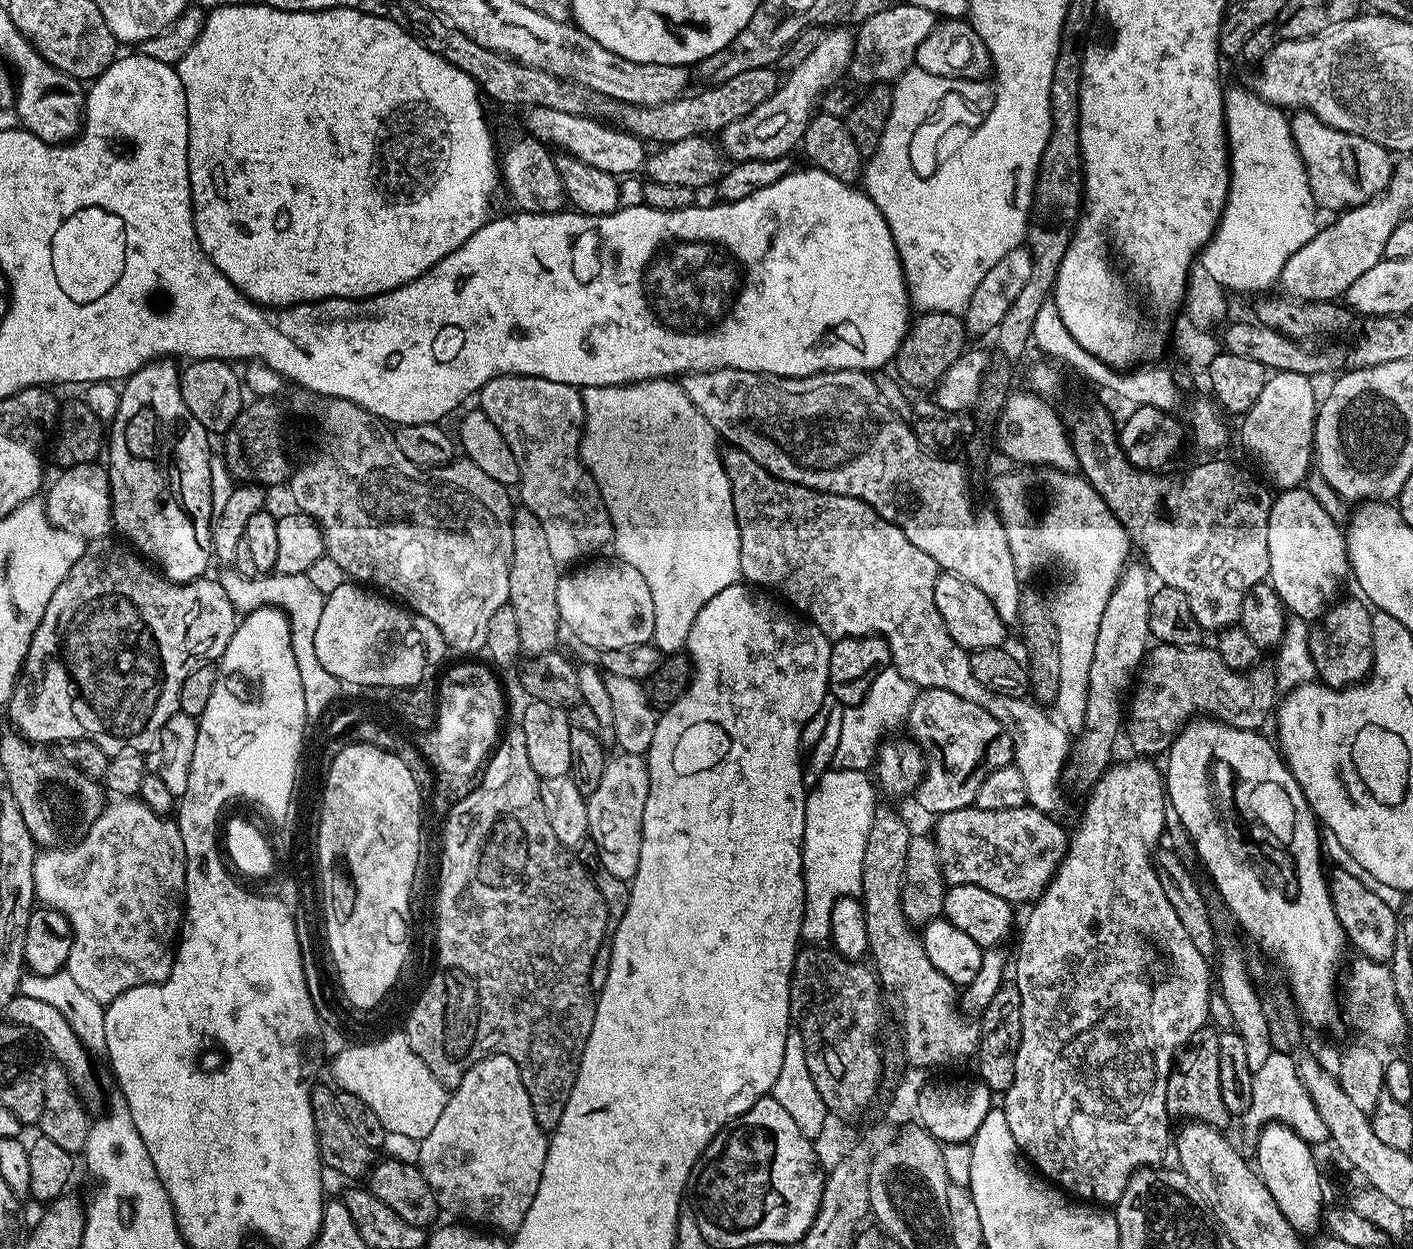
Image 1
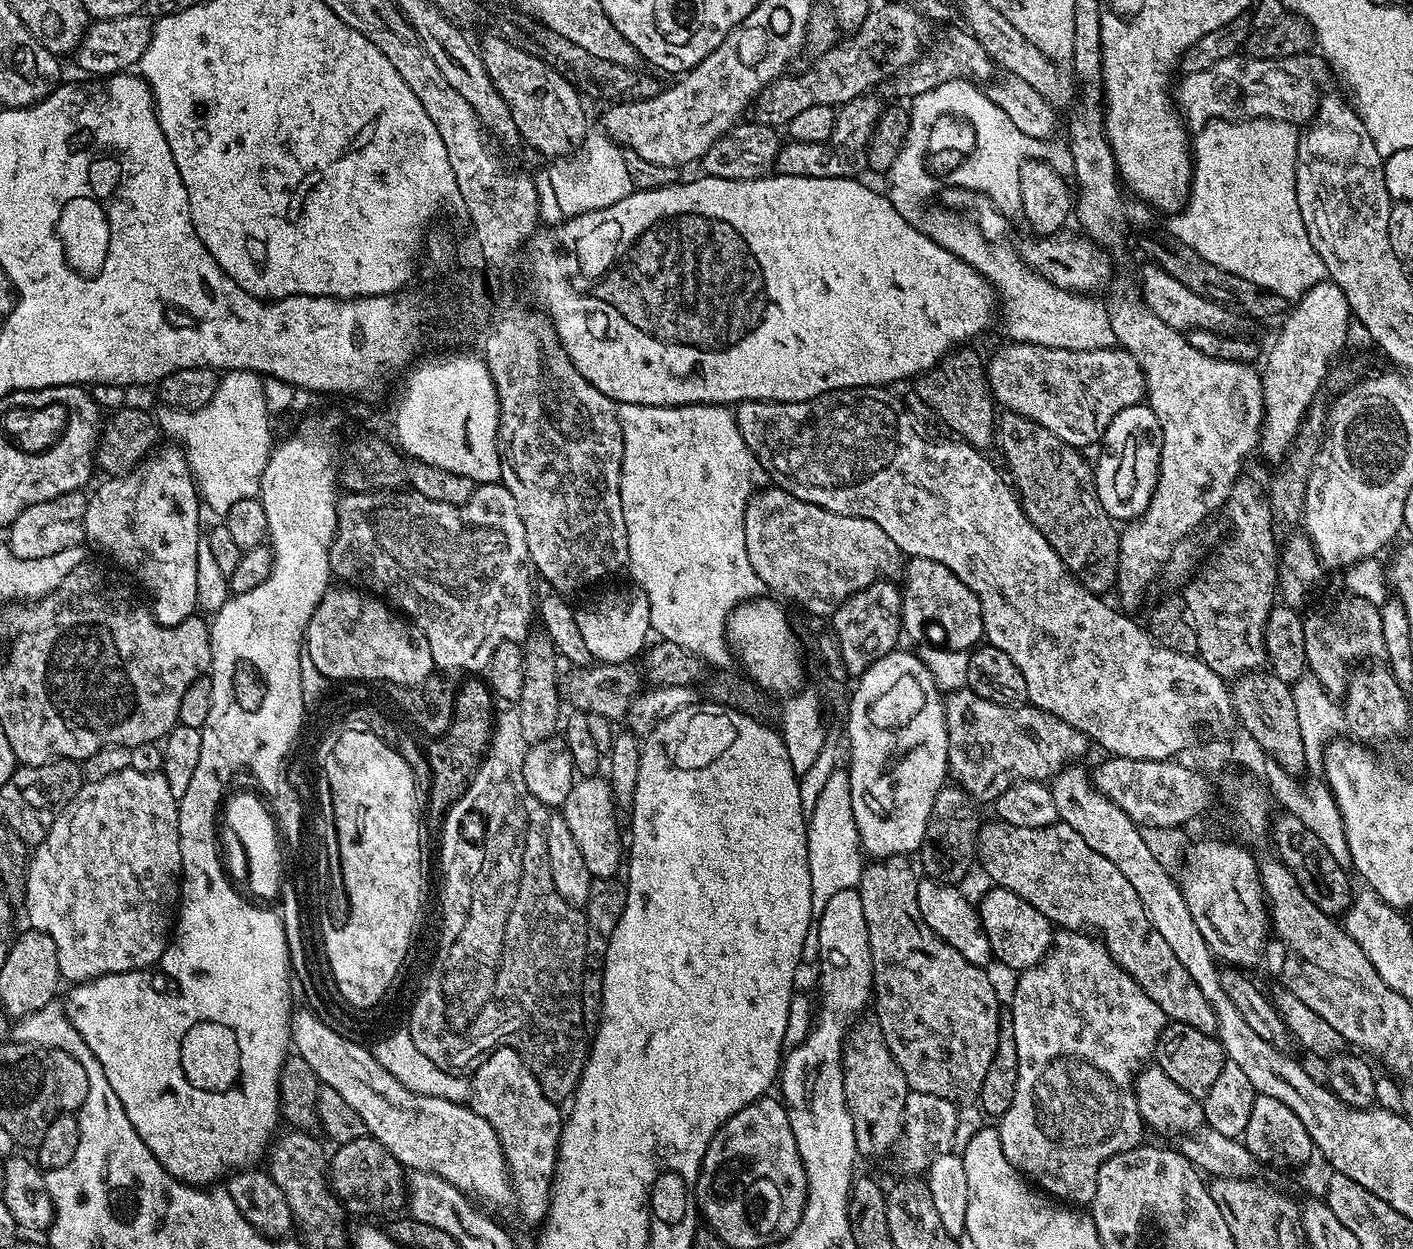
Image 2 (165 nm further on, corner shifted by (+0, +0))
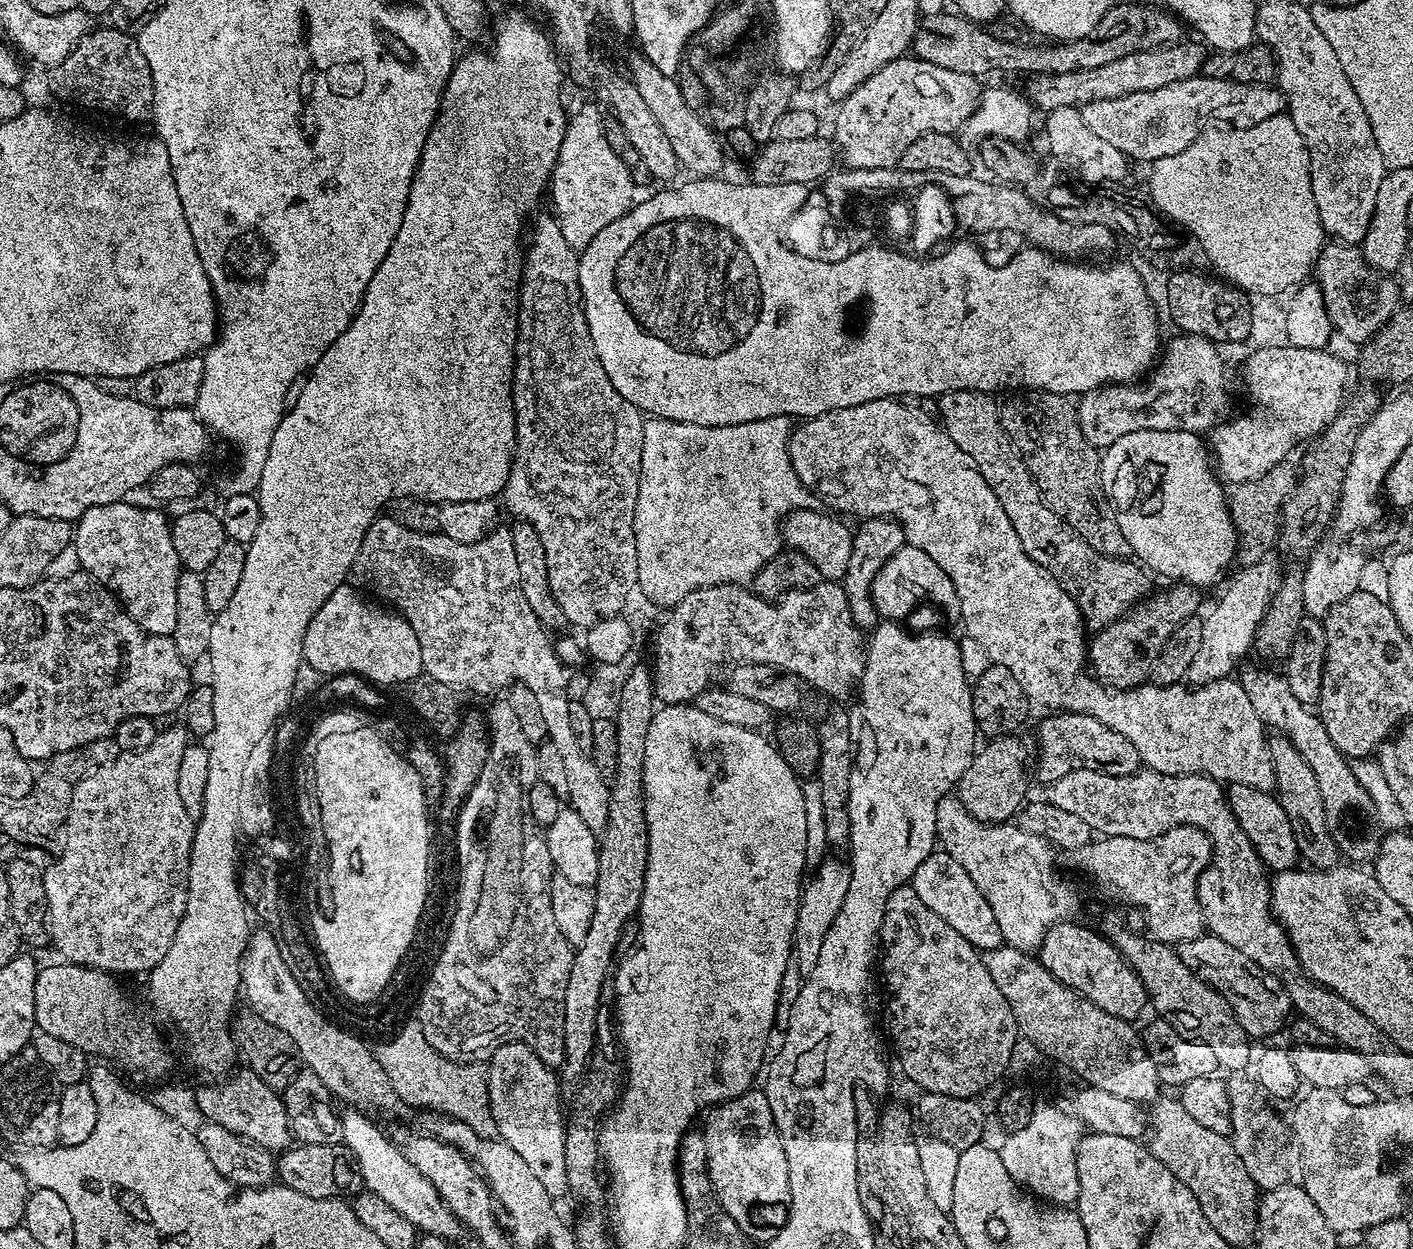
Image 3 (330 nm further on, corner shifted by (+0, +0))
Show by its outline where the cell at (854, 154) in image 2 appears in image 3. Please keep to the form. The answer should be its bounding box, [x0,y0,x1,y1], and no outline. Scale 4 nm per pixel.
[834,54,981,169]

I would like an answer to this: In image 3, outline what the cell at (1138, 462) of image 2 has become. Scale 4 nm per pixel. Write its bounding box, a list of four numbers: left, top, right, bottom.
[1098,430,1236,590]

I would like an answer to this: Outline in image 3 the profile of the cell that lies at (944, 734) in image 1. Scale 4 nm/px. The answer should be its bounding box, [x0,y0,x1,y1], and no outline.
[1036,711,1142,782]

